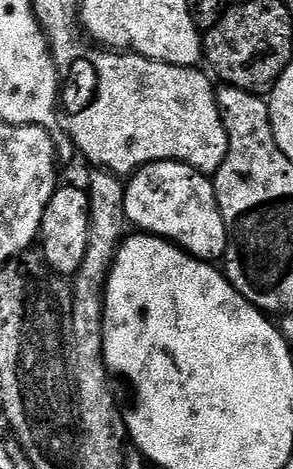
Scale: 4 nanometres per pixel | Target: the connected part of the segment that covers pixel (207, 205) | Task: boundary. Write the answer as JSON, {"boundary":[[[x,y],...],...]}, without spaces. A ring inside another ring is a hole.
{"boundary":[[[163,160],[157,164],[148,164],[145,168],[131,173],[124,190],[124,215],[133,229],[150,236],[161,236],[163,240],[171,240],[178,248],[183,248],[197,260],[220,262],[224,251],[229,251],[230,241],[220,207],[216,201],[216,185],[205,173],[188,164],[180,164],[176,160]]]}

